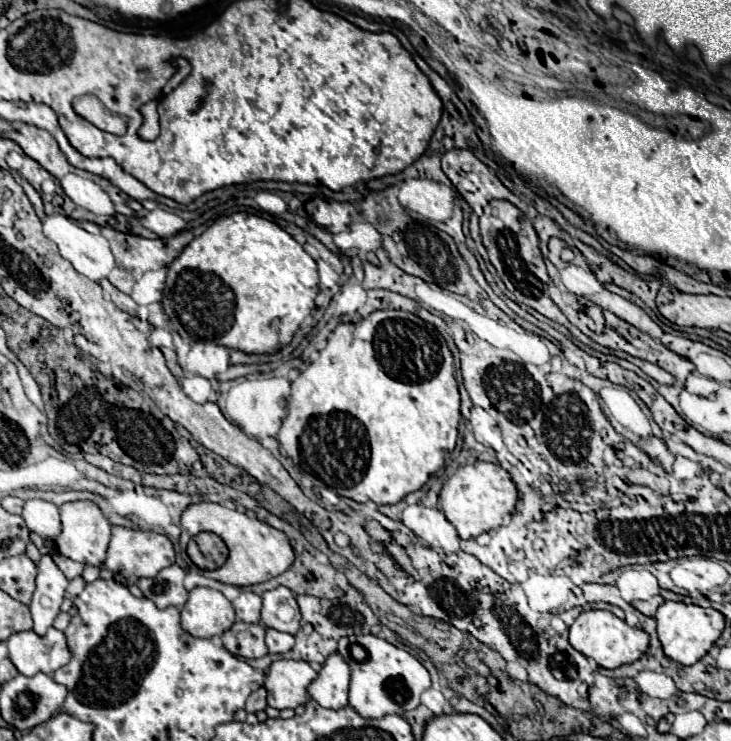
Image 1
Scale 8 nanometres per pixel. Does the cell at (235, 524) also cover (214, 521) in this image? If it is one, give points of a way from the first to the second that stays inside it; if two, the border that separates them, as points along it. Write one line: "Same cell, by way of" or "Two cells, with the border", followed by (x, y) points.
Same cell, by way of (224, 528)

